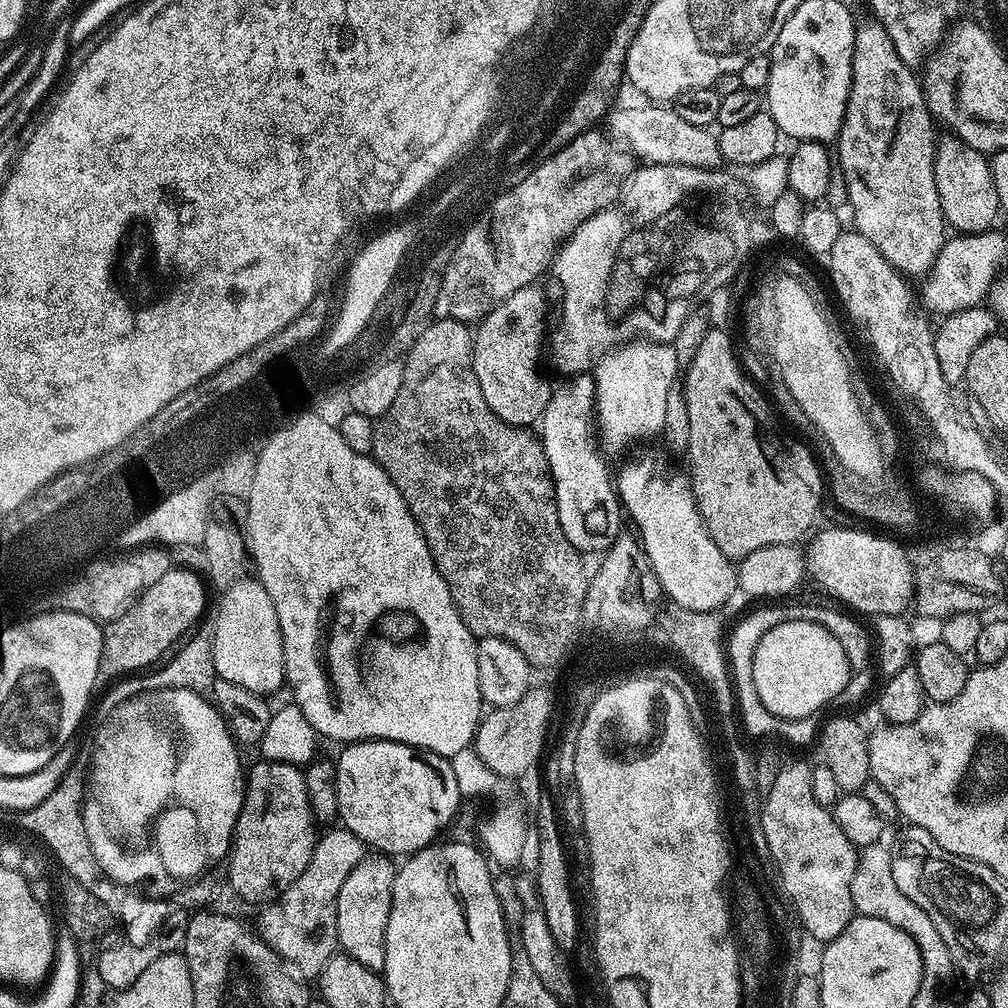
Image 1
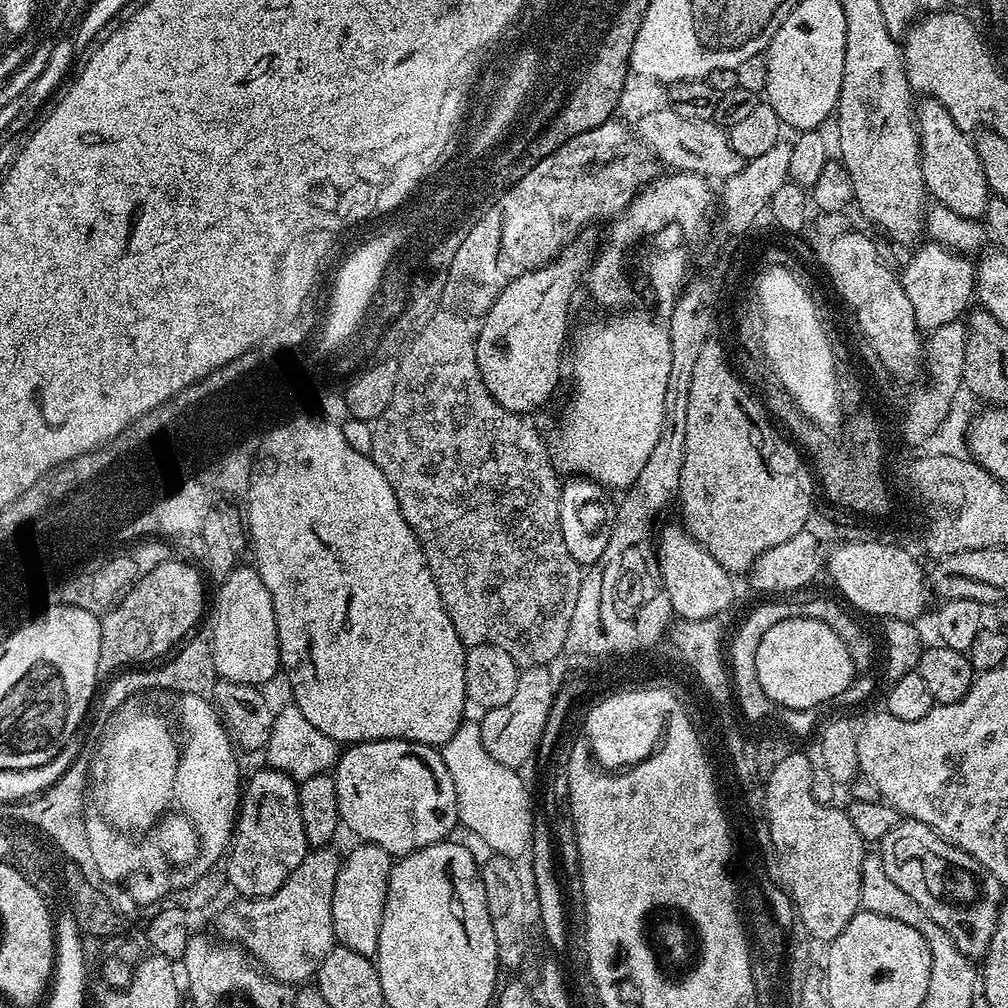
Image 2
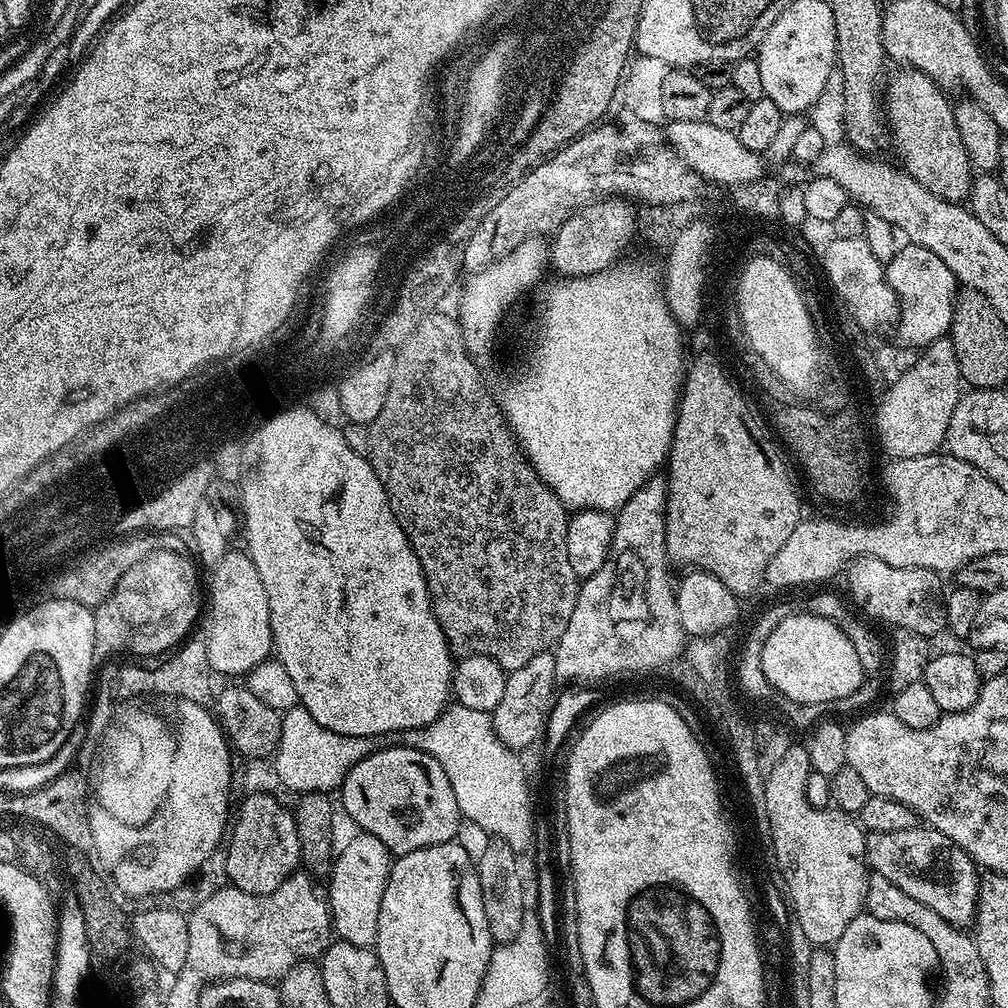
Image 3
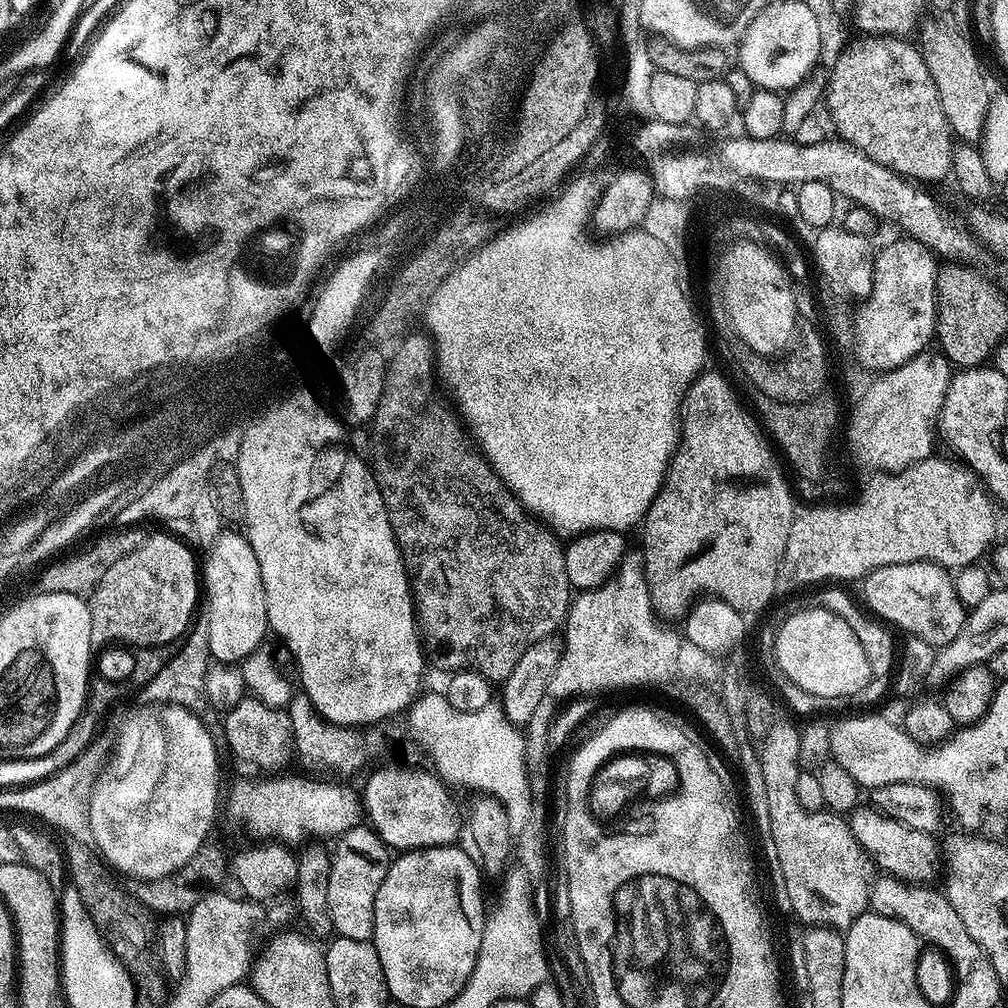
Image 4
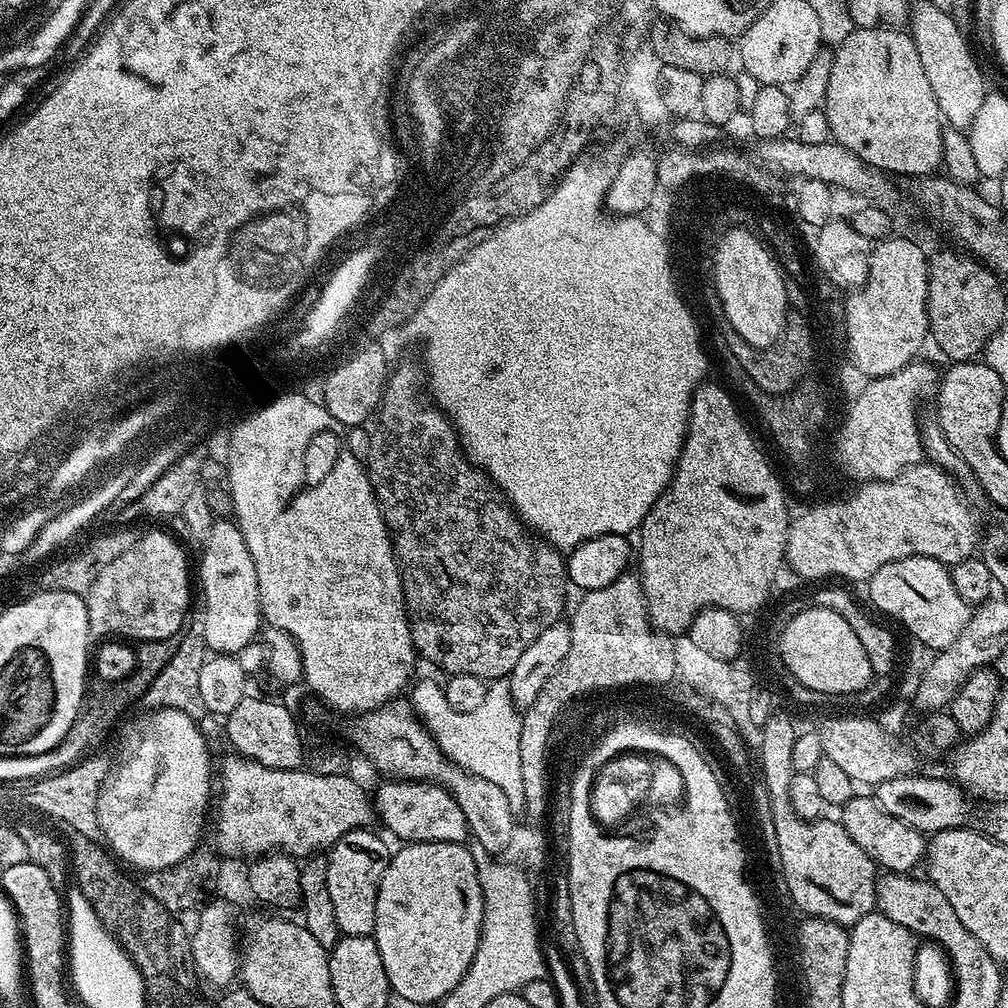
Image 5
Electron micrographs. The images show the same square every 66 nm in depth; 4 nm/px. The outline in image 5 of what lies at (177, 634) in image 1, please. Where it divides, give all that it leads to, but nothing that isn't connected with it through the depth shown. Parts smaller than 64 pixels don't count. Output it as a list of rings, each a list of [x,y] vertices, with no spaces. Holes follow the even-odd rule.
[[[148,532],[145,536],[140,534],[129,549],[97,571],[84,596],[84,604],[88,608],[89,637],[127,638],[129,641],[139,642],[170,638],[179,633],[185,627],[186,617],[189,615],[188,556],[182,545],[184,544],[172,532]]]

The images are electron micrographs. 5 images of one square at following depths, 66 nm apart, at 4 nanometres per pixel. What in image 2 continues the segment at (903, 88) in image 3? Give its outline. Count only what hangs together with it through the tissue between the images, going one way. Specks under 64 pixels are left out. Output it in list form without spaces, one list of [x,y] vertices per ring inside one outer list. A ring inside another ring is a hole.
[[[925,99],[923,103],[918,108],[918,131],[922,153],[920,165],[927,195],[935,203],[954,210],[954,214],[962,214],[962,218],[980,220],[988,205],[990,193],[986,174],[982,174],[982,162],[978,162],[976,145],[969,133],[960,129],[954,118],[950,118],[946,106],[930,99]]]

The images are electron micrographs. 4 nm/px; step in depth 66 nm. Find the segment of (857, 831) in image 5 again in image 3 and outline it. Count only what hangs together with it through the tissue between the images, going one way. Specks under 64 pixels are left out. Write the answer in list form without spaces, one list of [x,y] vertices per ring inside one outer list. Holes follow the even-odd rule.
[[[917,826],[893,832],[874,832],[867,837],[867,842],[868,866],[875,875],[890,878],[898,890],[910,894],[910,898],[922,902],[922,906],[930,906],[934,914],[958,928],[967,929],[975,921],[981,873],[976,863],[937,828]]]

